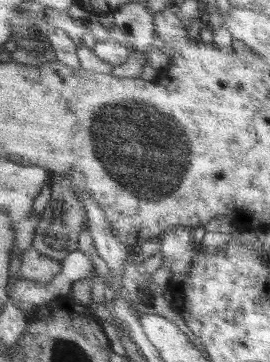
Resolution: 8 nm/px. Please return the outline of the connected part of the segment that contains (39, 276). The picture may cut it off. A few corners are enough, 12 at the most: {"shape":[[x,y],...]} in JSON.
{"shape":[[35,248],[23,251],[19,275],[41,285],[61,272],[60,262]]}

